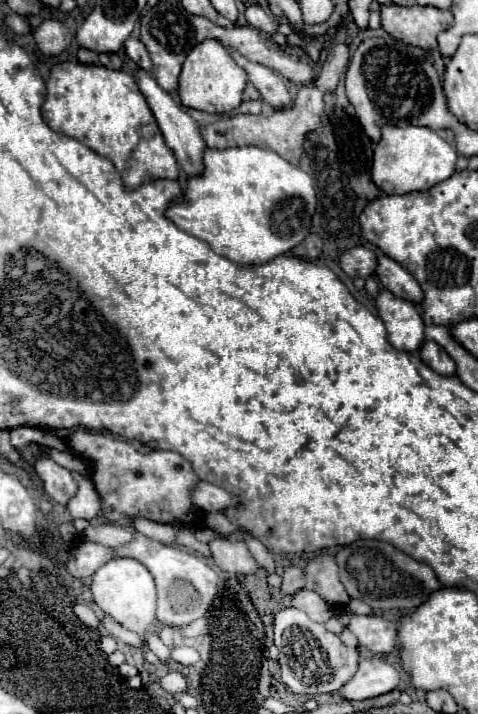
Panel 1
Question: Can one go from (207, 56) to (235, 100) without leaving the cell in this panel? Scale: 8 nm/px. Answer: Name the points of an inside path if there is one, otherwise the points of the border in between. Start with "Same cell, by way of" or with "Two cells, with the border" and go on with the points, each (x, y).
Same cell, by way of (231, 89)

